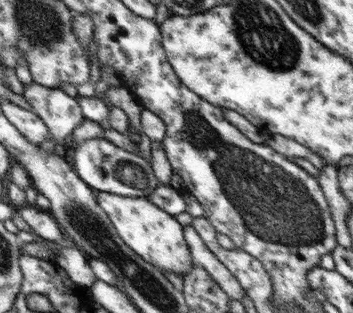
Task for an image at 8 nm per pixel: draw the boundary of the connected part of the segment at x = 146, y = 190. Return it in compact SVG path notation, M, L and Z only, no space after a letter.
M103 136L81 141L70 155L70 162L77 175L95 191L121 194L123 197L149 197L160 184L152 170L152 164L143 156L116 147Z

